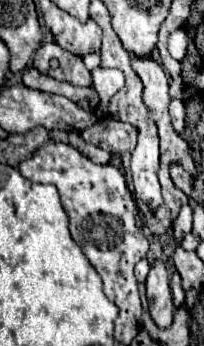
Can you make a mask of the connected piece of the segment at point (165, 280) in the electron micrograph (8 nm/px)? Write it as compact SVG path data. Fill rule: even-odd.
M153 263L149 277L147 277L147 301L149 313L159 329L167 329L173 321L173 297L169 289L169 277L161 263Z

